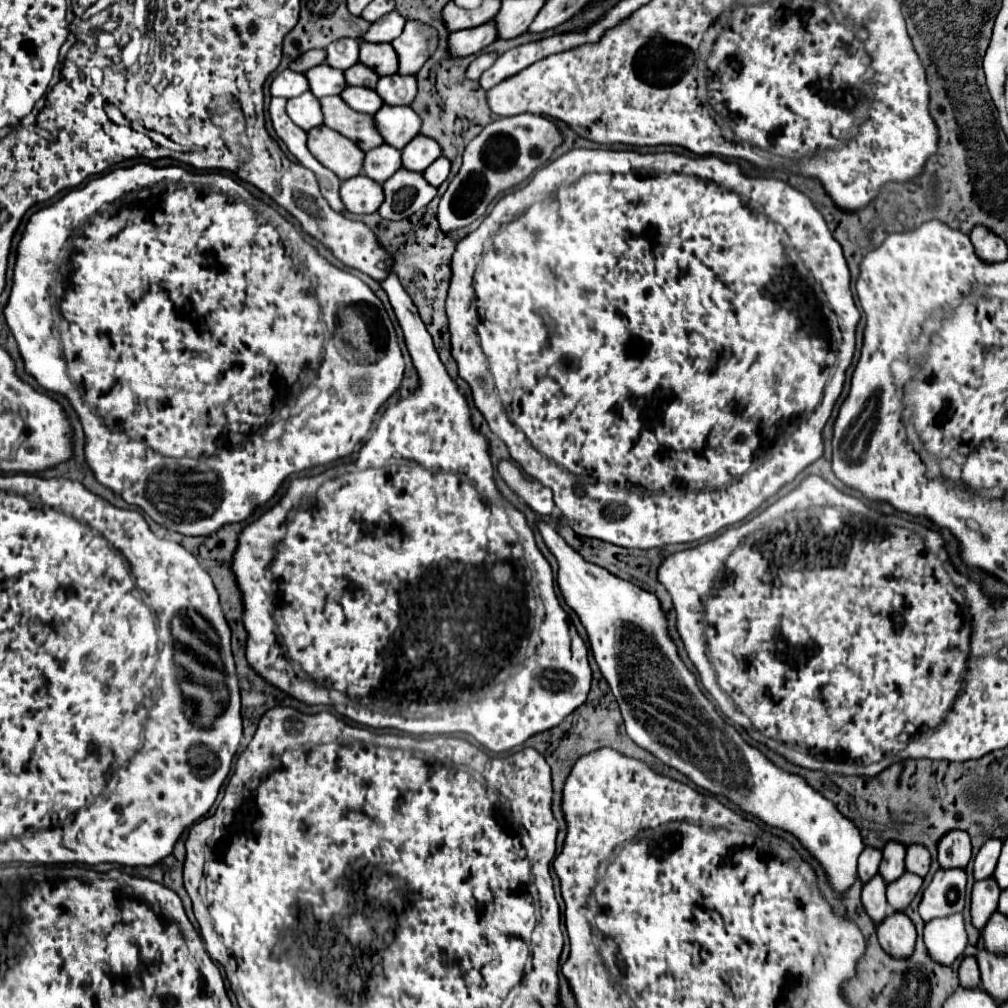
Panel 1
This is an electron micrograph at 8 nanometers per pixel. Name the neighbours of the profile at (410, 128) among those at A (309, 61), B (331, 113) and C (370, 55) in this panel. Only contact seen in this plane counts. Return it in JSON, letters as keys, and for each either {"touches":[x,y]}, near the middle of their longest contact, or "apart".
{"A":"apart","B":{"touches":[377,130]},"C":"apart"}

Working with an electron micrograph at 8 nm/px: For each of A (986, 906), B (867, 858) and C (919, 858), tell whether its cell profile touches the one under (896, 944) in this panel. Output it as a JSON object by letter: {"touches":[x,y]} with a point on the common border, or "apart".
{"A":"apart","B":"apart","C":"apart"}

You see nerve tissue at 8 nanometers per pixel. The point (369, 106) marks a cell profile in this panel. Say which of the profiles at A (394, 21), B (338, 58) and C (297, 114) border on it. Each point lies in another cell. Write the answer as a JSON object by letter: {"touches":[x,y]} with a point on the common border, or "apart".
{"A":"apart","B":"apart","C":"apart"}

